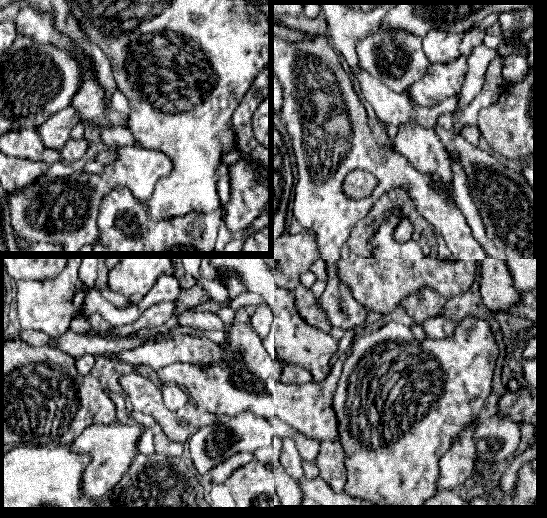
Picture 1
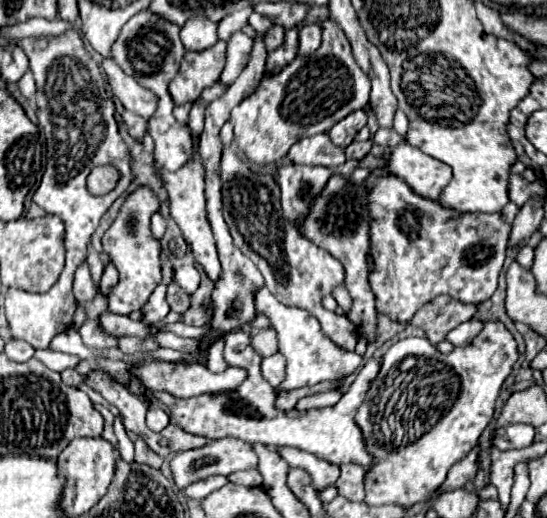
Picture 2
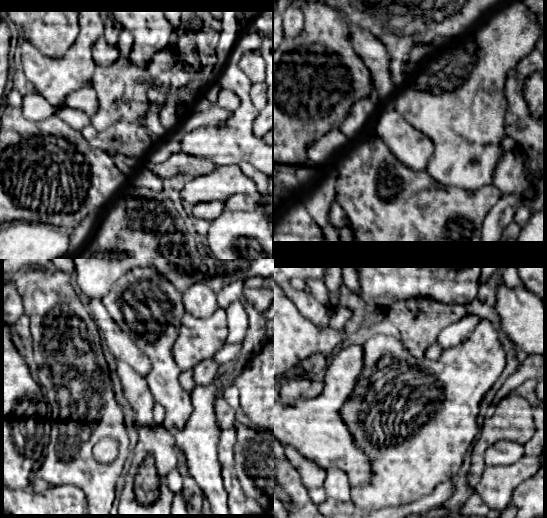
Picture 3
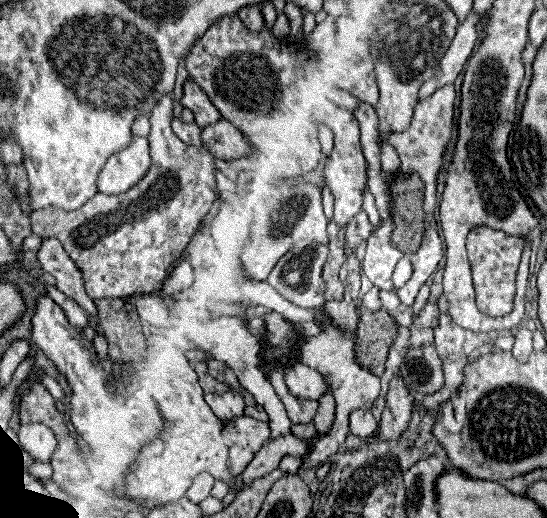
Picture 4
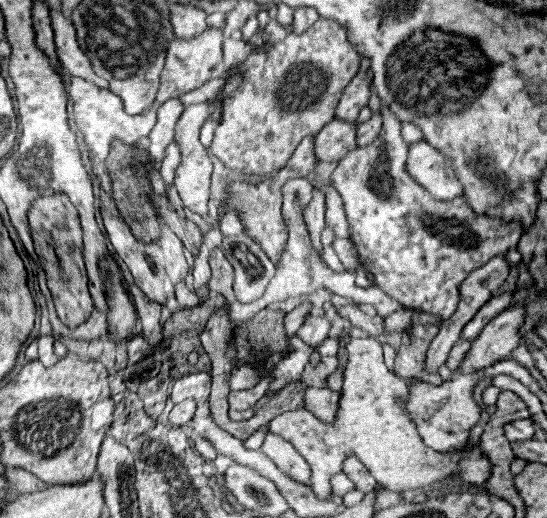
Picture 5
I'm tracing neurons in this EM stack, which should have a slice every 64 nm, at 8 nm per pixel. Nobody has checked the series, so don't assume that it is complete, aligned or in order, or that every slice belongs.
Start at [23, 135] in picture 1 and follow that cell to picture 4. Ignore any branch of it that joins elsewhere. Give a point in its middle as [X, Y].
[225, 141]

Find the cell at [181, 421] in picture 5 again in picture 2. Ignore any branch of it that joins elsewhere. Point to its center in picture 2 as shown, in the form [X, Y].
[157, 419]

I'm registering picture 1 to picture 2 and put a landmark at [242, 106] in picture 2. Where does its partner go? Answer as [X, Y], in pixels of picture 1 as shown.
[489, 111]

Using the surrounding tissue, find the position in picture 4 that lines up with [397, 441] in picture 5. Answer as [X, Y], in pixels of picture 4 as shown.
[158, 452]

